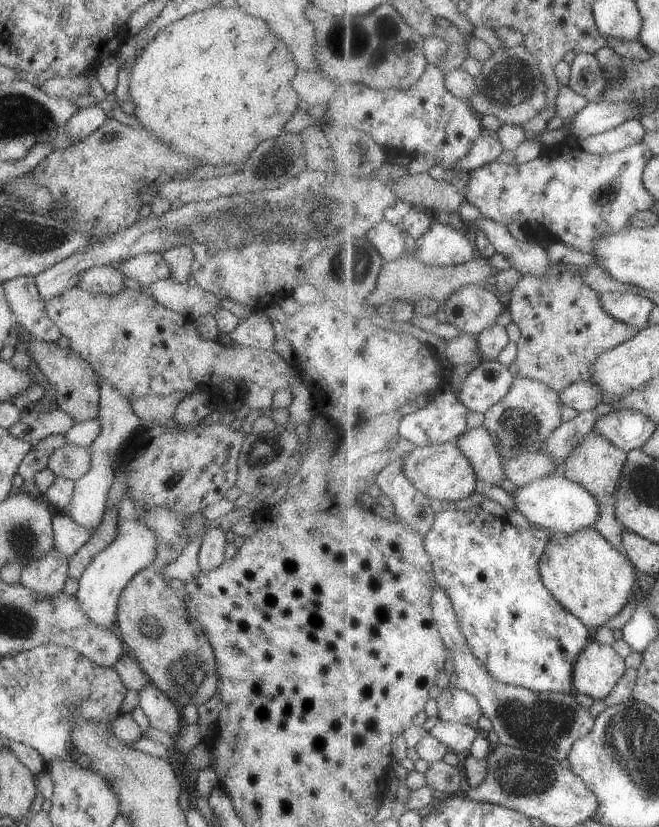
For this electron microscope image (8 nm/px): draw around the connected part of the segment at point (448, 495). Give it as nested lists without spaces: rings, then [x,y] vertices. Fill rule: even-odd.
[[[456,440],[431,446],[416,446],[405,458],[405,476],[425,496],[434,502],[447,500],[447,502],[459,502],[463,498],[469,498],[475,488],[478,488],[478,476],[474,465],[461,452]]]

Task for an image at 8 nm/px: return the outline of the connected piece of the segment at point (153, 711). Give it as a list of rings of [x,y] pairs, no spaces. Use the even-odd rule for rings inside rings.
[[[151,682],[143,686],[137,694],[139,708],[147,716],[150,726],[157,730],[164,730],[175,738],[183,725],[176,704]]]

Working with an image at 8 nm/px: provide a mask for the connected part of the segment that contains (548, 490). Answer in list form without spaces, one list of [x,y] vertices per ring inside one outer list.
[[[562,472],[543,476],[535,482],[529,482],[516,488],[512,500],[517,512],[525,514],[525,518],[536,527],[543,527],[551,534],[563,532],[573,534],[576,530],[591,528],[601,518],[601,502],[582,484],[573,482]]]

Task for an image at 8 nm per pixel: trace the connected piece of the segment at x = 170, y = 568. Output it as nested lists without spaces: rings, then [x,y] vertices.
[[[203,530],[198,532],[196,537],[189,541],[189,544],[183,548],[177,558],[163,567],[161,574],[166,579],[177,579],[182,583],[193,582],[195,574],[200,571],[198,567],[197,554],[201,544],[201,535]]]

